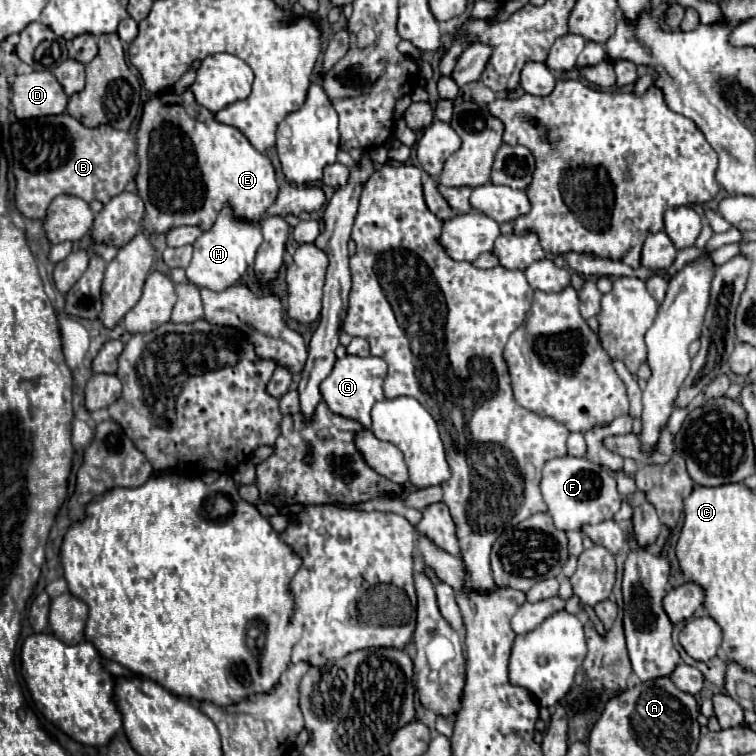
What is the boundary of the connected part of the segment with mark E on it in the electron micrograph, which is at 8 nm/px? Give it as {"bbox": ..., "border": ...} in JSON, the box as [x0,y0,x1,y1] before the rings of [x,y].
{"bbox":[136,89,278,233],"border":[[[190,89],[182,95],[158,93],[144,103],[136,155],[140,163],[136,189],[146,207],[142,225],[148,233],[168,233],[178,225],[210,229],[226,201],[240,217],[258,223],[278,193],[270,159],[258,153],[236,127],[216,121],[212,111],[200,107]]]}

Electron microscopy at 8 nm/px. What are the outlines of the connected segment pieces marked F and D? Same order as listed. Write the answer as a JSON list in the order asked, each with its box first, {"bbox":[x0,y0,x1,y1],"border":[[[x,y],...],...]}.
[{"bbox":[542,457,620,531],"border":[[[586,457],[550,459],[542,469],[542,497],[554,519],[556,529],[582,531],[584,525],[594,525],[612,519],[620,509],[620,493],[608,469],[588,461]]]},{"bbox":[12,71,68,119],"border":[[[50,71],[18,75],[12,83],[12,107],[18,119],[62,115],[68,105],[64,87]]]}]

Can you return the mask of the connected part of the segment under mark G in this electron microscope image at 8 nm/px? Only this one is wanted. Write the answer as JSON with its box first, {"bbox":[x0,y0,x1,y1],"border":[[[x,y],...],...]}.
{"bbox":[320,355,388,429],"border":[[[346,355],[344,359],[338,359],[332,373],[322,381],[320,391],[322,397],[326,401],[326,405],[330,407],[330,411],[334,411],[336,415],[348,417],[358,421],[360,425],[364,425],[366,429],[370,429],[372,419],[370,419],[370,409],[374,407],[374,403],[384,399],[384,377],[386,377],[388,365],[382,357],[354,357],[354,355]]]}

